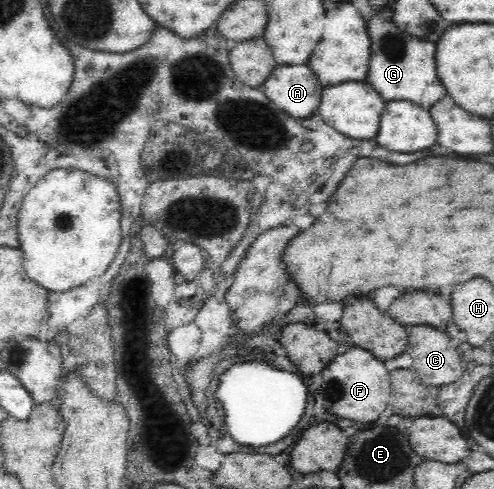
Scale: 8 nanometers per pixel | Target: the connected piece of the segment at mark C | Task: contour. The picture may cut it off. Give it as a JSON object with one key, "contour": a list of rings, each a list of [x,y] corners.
{"contour":[[[412,326],[408,332],[406,352],[412,357],[411,369],[418,373],[426,386],[436,390],[442,385],[457,381],[462,376],[462,359],[456,349],[449,344],[450,339],[445,332],[431,326]]]}

